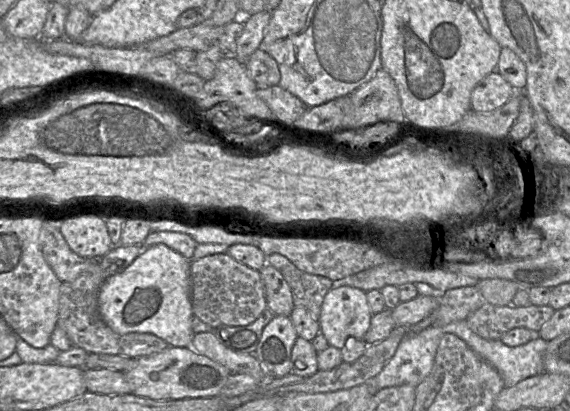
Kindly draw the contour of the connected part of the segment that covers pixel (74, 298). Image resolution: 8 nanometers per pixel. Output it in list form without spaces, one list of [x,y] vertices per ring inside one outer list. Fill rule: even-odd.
[[[93,263],[72,282],[62,282],[60,288],[57,326],[61,327],[73,346],[89,353],[105,353],[140,358],[166,349],[169,344],[151,333],[119,334],[113,331],[101,318],[98,310],[98,295],[104,283],[99,263]]]

